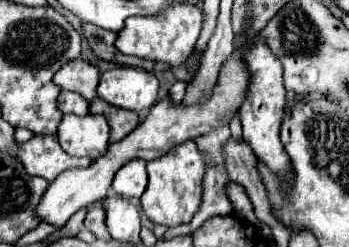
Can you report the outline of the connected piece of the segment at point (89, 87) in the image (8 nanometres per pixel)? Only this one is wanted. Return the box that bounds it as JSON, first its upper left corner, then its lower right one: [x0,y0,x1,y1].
[53,59,99,101]

